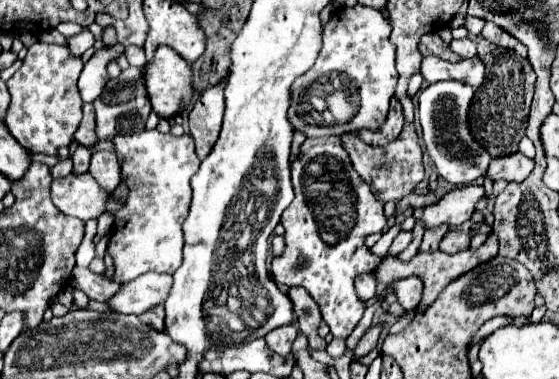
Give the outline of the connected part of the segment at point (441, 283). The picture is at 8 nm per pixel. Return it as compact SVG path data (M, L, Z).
M490 234L488 240L478 248L478 250L462 250L456 256L454 254L444 254L440 250L434 252L418 252L412 260L402 262L398 258L384 258L376 270L376 280L380 284L380 288L386 288L392 284L392 272L400 272L400 278L408 278L408 276L418 276L424 284L424 296L422 296L422 306L418 306L420 310L424 310L428 304L432 304L436 300L436 296L444 290L444 286L448 286L448 282L456 280L460 274L476 268L480 262L488 262L490 258L494 258L498 254L498 236Z

